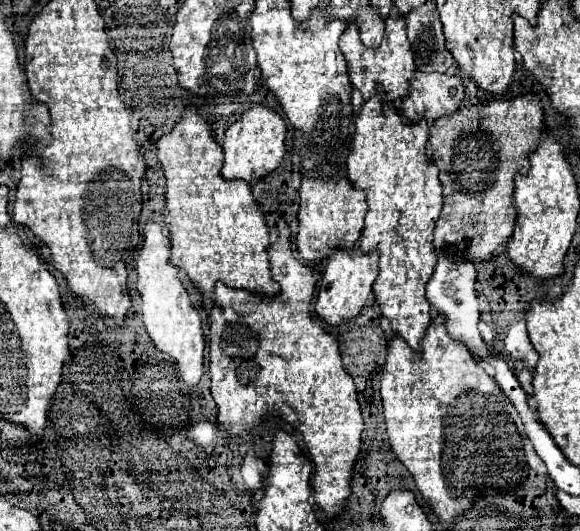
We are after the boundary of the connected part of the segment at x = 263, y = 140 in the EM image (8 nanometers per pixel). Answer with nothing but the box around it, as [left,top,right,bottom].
[222,103,286,183]

